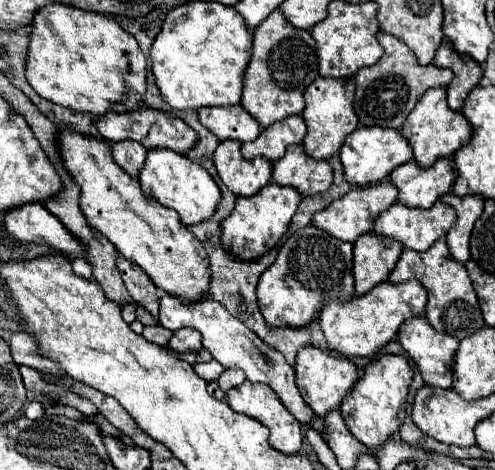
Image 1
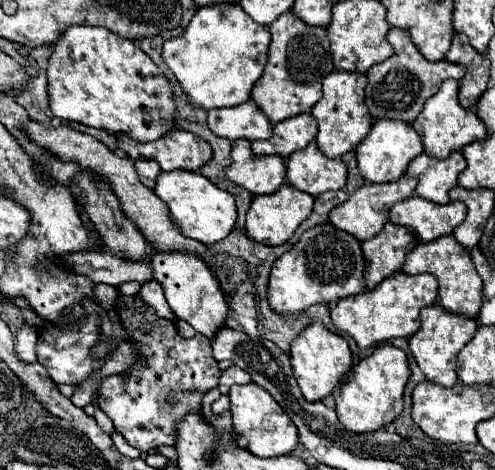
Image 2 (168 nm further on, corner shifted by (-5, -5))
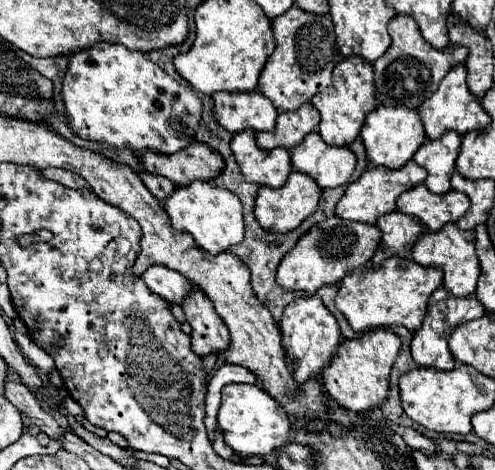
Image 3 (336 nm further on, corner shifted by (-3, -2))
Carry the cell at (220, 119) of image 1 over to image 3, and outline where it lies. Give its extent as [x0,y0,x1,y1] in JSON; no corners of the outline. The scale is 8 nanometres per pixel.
[212,90,278,134]

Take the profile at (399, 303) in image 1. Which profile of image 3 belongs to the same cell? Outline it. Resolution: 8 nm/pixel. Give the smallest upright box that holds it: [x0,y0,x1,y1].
[336,256,442,334]

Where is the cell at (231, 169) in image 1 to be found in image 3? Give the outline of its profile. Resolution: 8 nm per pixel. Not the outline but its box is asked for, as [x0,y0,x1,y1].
[232,130,292,188]

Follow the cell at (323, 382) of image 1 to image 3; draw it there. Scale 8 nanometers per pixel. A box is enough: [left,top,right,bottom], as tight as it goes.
[280,296,342,384]

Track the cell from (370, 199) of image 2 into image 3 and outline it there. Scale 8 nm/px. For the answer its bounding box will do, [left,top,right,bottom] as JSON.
[336,160,426,224]

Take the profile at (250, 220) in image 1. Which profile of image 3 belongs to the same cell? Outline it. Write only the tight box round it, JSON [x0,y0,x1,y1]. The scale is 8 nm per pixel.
[254,172,320,232]

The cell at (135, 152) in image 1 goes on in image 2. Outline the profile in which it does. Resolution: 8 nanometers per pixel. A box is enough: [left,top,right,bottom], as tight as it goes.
[136,159,160,189]

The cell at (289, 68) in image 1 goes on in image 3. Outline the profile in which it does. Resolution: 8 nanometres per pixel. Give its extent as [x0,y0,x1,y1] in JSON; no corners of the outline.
[258,6,342,112]

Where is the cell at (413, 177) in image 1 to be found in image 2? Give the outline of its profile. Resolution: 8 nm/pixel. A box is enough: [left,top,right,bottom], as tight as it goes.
[406,151,466,203]

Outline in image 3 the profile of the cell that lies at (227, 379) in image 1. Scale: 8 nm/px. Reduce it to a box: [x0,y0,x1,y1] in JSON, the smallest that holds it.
[206,364,256,440]

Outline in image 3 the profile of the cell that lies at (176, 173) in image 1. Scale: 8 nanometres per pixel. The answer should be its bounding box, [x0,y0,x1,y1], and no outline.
[164,180,244,254]

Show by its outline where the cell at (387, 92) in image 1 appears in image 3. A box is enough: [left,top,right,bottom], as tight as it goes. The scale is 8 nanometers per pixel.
[374,14,468,108]

